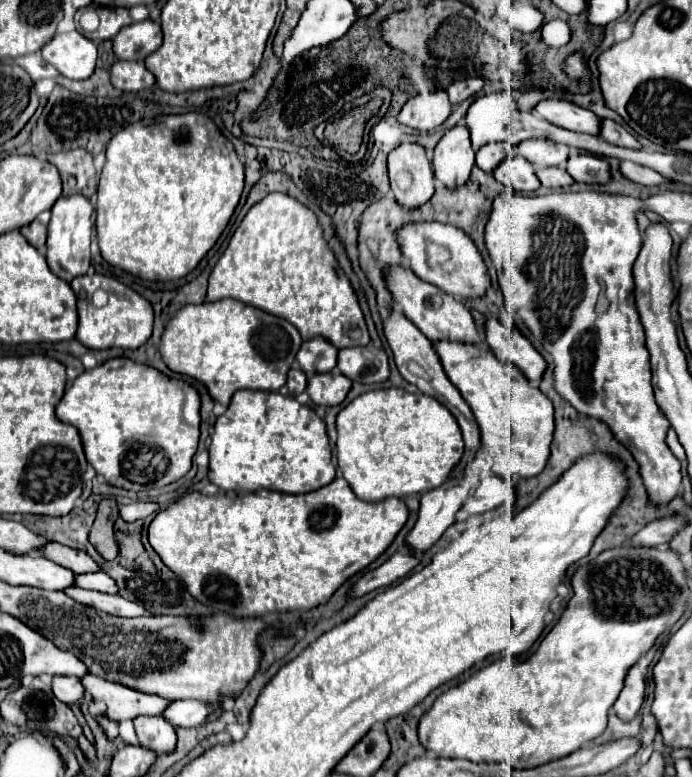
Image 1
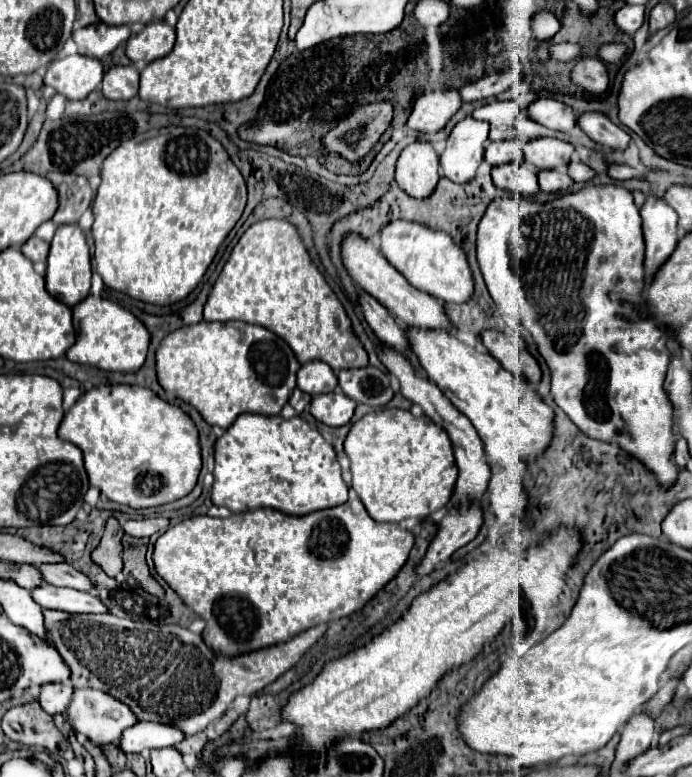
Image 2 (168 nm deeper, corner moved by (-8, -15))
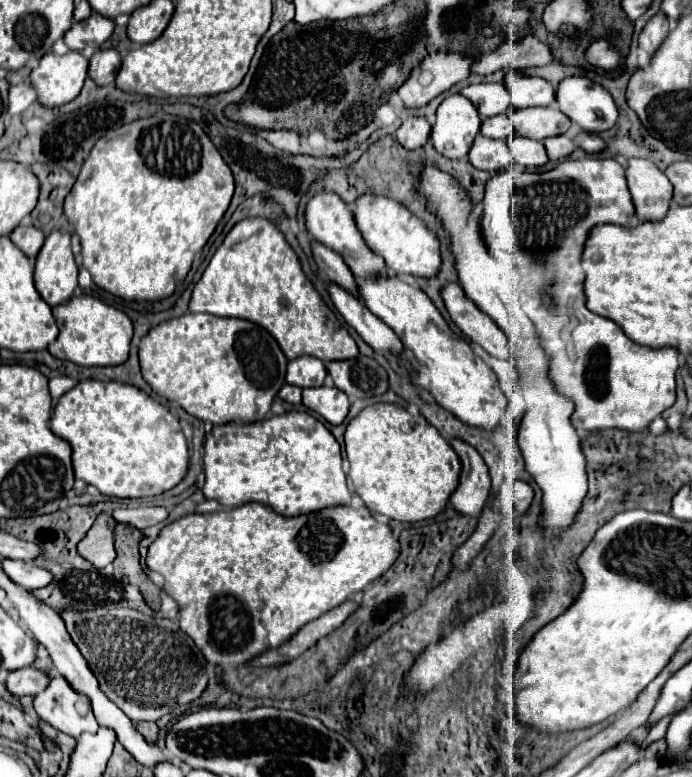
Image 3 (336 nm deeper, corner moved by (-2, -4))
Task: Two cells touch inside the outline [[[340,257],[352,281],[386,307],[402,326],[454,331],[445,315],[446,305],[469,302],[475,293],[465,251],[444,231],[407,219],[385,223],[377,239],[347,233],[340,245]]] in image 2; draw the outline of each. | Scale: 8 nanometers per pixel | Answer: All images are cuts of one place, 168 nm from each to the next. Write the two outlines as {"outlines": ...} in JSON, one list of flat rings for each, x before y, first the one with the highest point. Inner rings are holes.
{"outlines":[[[395,219,385,223,377,239,380,252,390,265,397,269,410,285,432,295,441,304,469,302,475,293,473,273,465,251,444,231,430,229,407,219]],[[347,233,342,239,342,245,340,245,340,257,342,257,342,263,348,271,348,275,352,277,352,281,361,290,372,295,383,307,386,307,387,311,402,326,412,326,415,329,425,330,454,331,452,322,445,315,446,305,441,304,432,295,428,295,428,293,410,285,403,275,392,267,390,262,382,255,378,246,378,239,364,238,358,234]]]}

